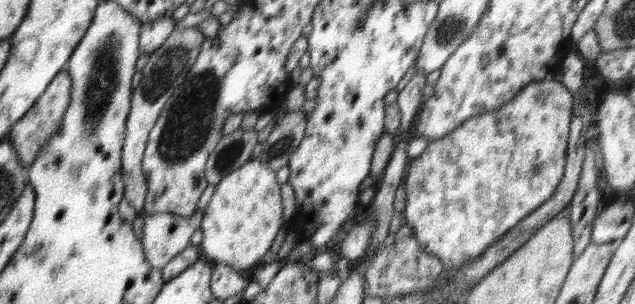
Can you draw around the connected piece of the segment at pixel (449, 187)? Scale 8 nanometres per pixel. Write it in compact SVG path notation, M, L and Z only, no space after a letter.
M548 77L540 82L532 82L511 100L504 103L498 110L483 112L463 122L456 130L443 138L430 141L424 153L413 158L407 166L403 185L407 194L405 204L405 222L414 229L415 237L420 248L428 254L433 254L440 259L446 270L463 268L470 261L478 258L488 247L491 247L499 238L502 238L510 229L513 229L523 218L543 205L555 193L558 183L564 174L567 161L567 145L569 142L569 128L575 107L575 96L564 87L561 82L556 82Z

